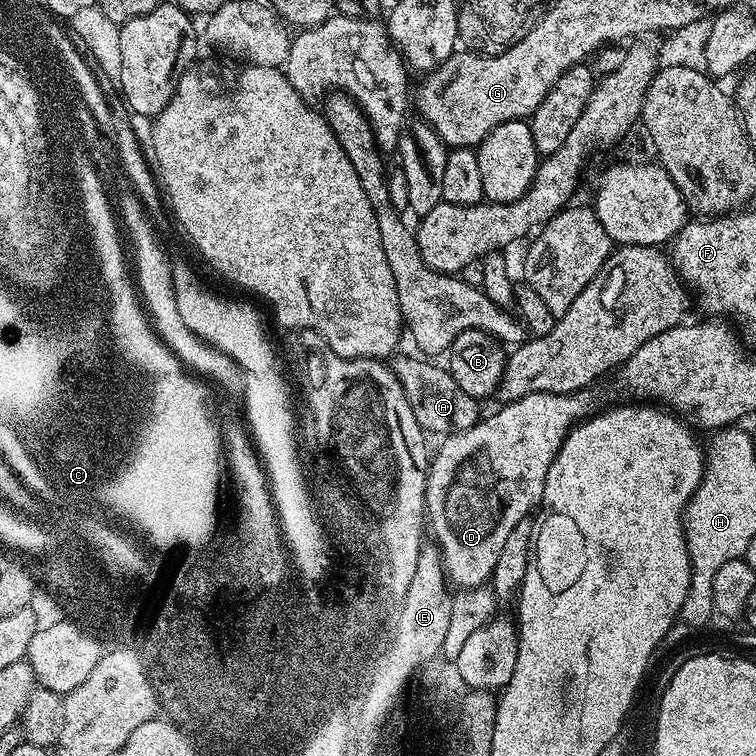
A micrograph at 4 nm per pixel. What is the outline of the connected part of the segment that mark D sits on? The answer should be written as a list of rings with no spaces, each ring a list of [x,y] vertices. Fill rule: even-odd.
[[[591,391],[535,392],[526,398],[501,403],[493,416],[485,415],[470,430],[445,435],[440,449],[433,451],[428,465],[428,481],[424,495],[426,528],[444,559],[449,585],[471,590],[487,585],[492,571],[509,537],[510,530],[539,505],[544,496],[544,474],[558,454],[571,428],[593,415]]]

